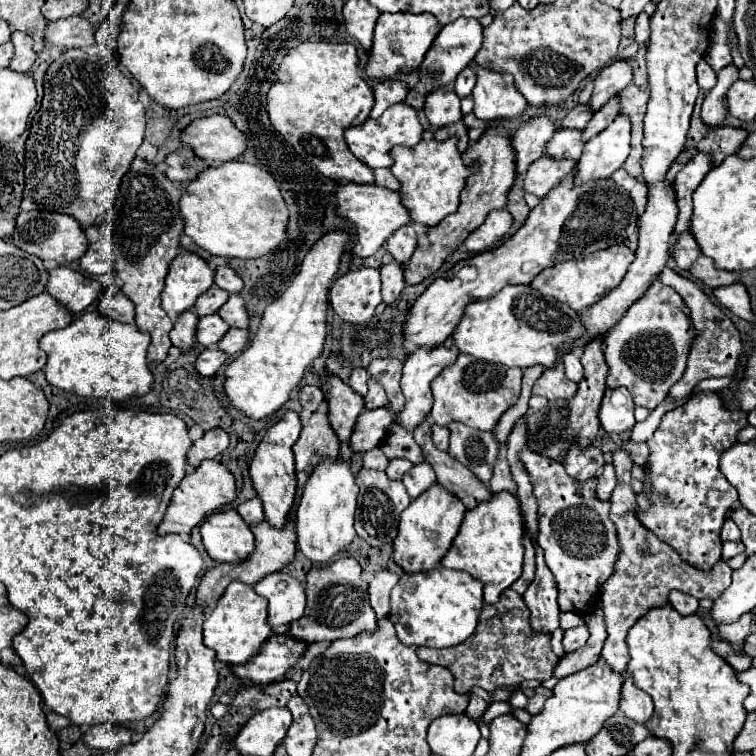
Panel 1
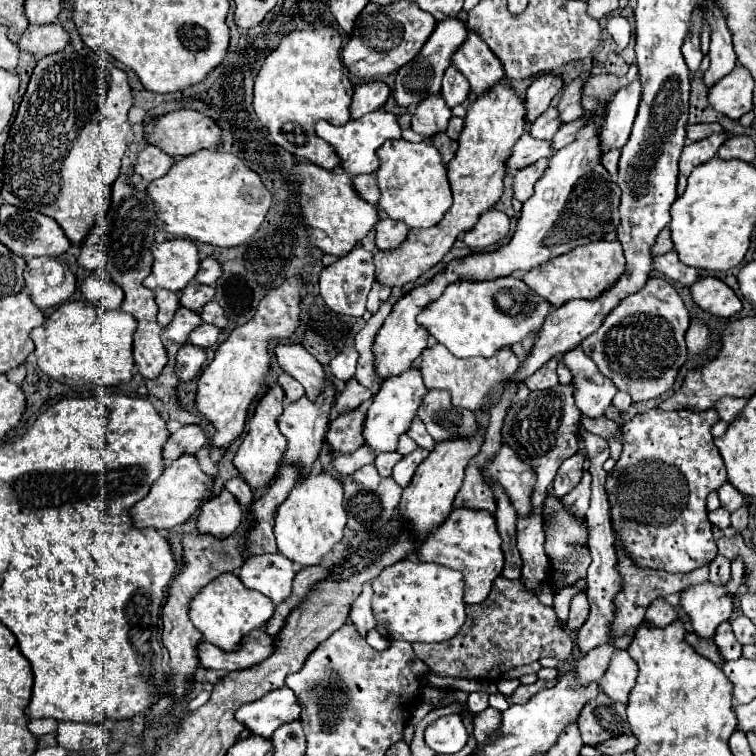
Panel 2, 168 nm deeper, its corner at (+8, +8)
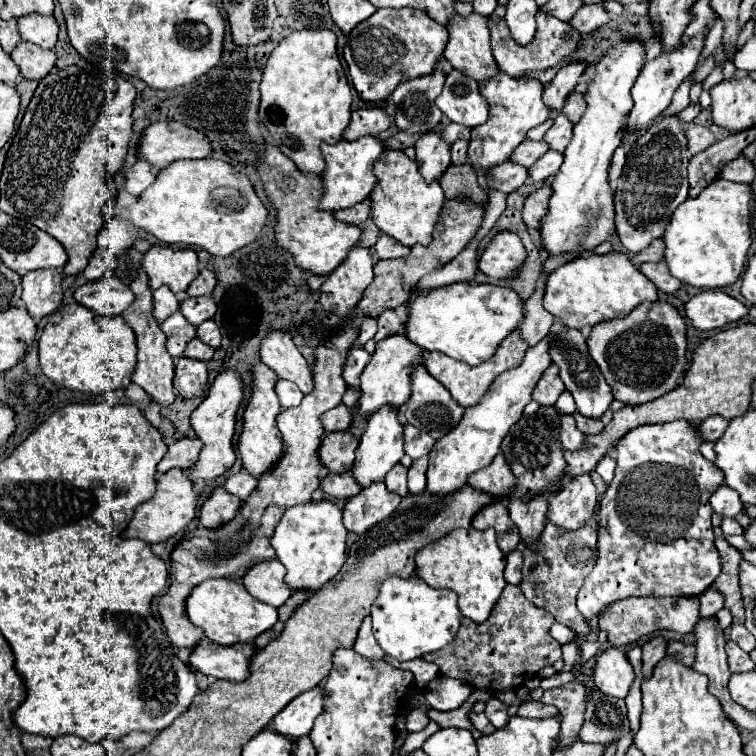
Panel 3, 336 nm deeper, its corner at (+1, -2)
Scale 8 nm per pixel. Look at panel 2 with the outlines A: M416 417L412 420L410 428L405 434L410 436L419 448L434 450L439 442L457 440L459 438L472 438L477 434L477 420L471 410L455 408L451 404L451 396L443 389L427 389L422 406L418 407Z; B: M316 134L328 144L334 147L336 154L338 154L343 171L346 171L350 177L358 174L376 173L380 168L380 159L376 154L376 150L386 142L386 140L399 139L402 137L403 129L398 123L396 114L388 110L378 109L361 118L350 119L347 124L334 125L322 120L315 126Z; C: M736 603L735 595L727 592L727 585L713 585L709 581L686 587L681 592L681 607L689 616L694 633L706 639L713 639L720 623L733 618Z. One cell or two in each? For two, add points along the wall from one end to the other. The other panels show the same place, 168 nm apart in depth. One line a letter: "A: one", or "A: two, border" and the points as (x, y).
A: two, border (417, 416), (425, 425), (429, 435), (437, 442)
B: one
C: one

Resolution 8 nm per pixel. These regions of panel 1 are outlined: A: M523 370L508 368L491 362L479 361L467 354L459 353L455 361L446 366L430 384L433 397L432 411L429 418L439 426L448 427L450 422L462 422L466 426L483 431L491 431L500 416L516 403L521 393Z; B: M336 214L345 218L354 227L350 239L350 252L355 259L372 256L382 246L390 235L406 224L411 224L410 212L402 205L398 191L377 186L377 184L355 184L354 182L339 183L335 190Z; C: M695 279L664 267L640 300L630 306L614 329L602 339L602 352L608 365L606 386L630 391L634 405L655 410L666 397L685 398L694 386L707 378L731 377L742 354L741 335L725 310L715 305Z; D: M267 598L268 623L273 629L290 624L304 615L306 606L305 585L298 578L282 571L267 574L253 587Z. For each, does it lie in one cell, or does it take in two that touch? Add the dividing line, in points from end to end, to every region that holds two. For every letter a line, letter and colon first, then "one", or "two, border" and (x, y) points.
A: one
B: one
C: two, border (659, 278), (683, 300), (695, 330), (685, 369), (669, 389), (669, 396)
D: one

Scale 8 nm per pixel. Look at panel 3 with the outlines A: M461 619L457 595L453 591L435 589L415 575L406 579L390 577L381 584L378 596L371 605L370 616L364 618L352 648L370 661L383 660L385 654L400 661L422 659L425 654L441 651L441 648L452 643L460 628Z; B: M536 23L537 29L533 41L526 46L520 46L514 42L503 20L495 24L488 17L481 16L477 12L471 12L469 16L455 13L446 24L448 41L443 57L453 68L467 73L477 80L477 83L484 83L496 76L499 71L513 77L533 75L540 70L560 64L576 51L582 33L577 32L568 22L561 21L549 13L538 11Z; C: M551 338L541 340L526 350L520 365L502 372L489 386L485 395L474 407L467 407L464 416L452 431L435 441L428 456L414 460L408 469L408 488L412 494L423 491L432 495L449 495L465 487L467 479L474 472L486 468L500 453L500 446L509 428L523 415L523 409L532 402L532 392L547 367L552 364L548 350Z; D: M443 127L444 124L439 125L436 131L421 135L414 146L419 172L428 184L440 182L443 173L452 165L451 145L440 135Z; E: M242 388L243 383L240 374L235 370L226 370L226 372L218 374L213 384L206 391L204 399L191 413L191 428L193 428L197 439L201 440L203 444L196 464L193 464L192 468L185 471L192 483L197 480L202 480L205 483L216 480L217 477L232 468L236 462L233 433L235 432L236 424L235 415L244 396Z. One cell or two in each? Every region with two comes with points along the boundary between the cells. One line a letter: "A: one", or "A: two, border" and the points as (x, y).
A: two, border (370, 616), (374, 640), (386, 653)
B: two, border (490, 21), (488, 24), (489, 45), (494, 61), (500, 70)
C: two, border (428, 456), (425, 473), (426, 490)
D: one
E: one

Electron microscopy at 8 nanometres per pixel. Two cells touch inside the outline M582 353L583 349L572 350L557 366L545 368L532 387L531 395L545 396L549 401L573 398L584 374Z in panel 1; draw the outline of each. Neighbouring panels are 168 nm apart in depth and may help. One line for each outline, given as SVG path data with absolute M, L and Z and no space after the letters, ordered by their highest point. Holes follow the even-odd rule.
M583 349L572 350L563 358L564 375L574 383L580 383L580 379L584 374L584 367L581 363Z
M559 362L557 366L545 368L532 387L531 395L545 396L549 401L573 398L578 391L578 383L566 378L564 373L562 362Z

